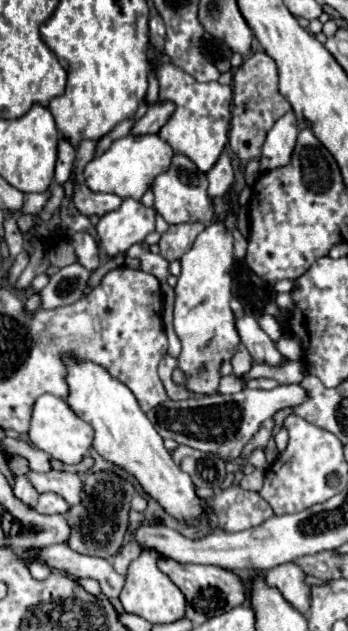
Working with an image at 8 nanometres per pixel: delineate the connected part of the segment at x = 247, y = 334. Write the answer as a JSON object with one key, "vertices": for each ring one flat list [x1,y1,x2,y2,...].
{"vertices":[[246,314,246,316,238,318,236,328,238,328,238,334,240,334,240,342,246,346,246,350,250,352,250,356,256,364,268,364,268,366,276,368,284,362,284,356,276,350,274,342,258,326,254,316]]}

